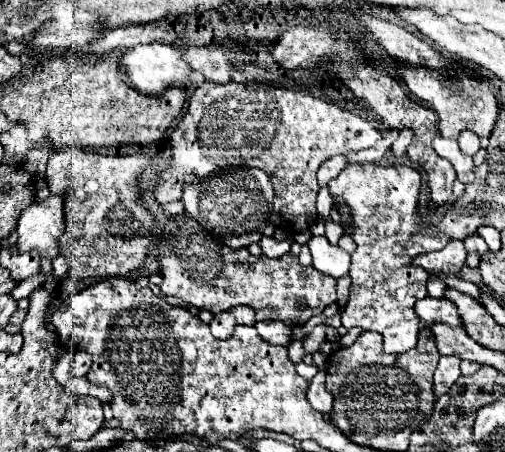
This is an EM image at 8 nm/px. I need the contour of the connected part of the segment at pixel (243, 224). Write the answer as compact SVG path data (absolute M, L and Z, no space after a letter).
M243 165L221 169L203 177L195 185L185 185L181 201L185 211L189 211L191 217L195 217L209 233L213 233L213 237L221 237L225 245L241 249L263 237L263 229L269 221L269 211L273 205L273 185L265 171Z

